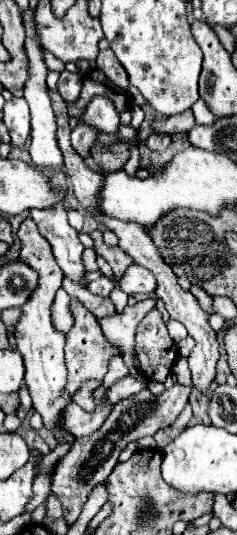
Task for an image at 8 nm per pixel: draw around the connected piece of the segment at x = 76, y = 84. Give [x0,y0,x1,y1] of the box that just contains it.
[58,71,82,101]

